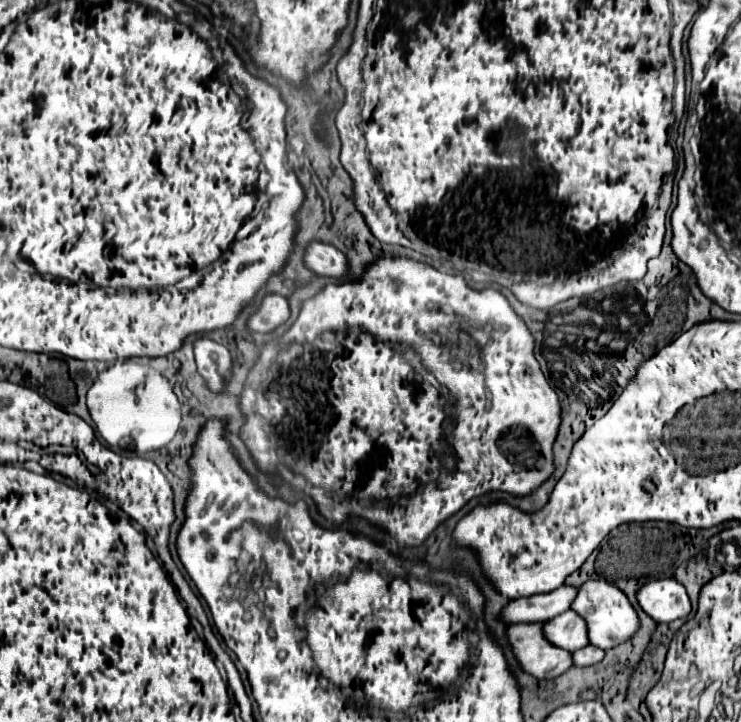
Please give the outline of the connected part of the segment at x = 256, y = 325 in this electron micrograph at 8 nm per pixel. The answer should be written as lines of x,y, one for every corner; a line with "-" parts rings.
272,294
262,300
256,314
248,320
248,328
260,334
272,334
278,326
286,324
290,318
290,304
286,298

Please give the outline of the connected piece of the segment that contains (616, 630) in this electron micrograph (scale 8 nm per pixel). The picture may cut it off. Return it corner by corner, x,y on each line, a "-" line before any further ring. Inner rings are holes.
588,580
580,586
580,592
574,600
574,608
580,616
586,616
586,622
590,626
590,644
610,650
618,644
624,644
630,640
638,628
640,628
640,618
636,614
636,608
630,604
628,596
614,584
606,580

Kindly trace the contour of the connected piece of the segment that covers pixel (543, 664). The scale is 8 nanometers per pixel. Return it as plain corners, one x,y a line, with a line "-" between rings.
544,622
514,624
508,628
508,636
522,668
532,676
550,680
574,666
572,652
546,640

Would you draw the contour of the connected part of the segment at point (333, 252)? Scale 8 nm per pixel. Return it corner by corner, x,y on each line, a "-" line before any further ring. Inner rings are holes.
312,242
306,252
306,266
310,266
318,276
344,278
350,272
350,264
344,252
334,248
332,244

